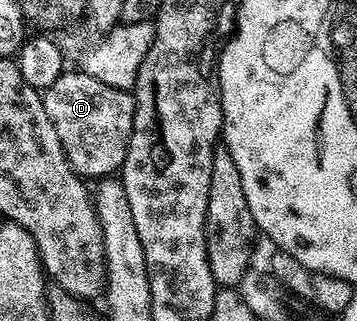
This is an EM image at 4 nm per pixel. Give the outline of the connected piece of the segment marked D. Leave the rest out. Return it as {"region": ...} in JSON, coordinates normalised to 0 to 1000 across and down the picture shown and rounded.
{"region":[[[185,218],[118,296],[123,340],[162,405],[179,474],[230,555],[297,555],[345,520],[381,349],[378,302],[361,283],[311,271],[230,221]]]}

